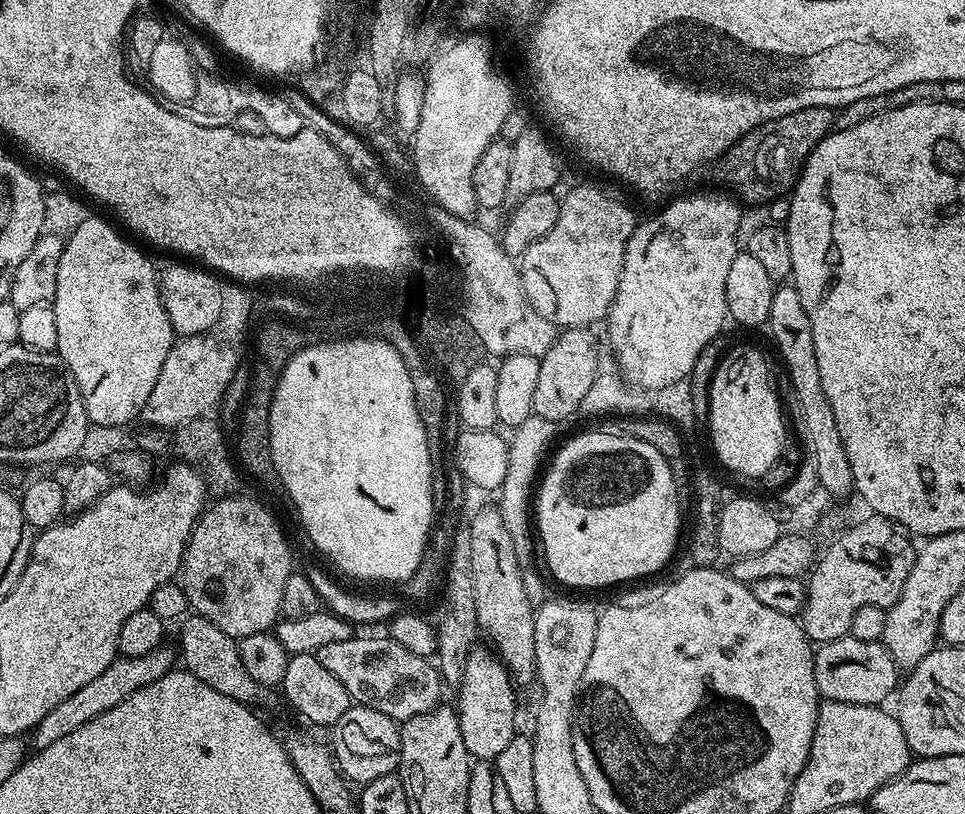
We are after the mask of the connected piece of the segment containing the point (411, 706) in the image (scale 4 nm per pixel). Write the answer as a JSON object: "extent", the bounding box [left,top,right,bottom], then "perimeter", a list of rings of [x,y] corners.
{"extent":[314,634,442,722],"perimeter":[[[353,634],[346,642],[330,643],[314,654],[346,686],[356,704],[365,704],[397,722],[426,714],[441,703],[442,679],[437,665],[431,659],[410,654],[406,646],[398,646],[387,635]]]}

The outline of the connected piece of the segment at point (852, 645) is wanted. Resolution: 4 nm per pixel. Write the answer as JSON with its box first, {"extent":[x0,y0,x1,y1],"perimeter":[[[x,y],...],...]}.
{"extent":[814,635,901,706],"perimeter":[[[846,635],[819,645],[814,652],[816,689],[824,700],[880,706],[891,692],[893,695],[897,691],[901,676],[901,669],[896,667],[894,658],[880,642],[858,642],[858,638]]]}

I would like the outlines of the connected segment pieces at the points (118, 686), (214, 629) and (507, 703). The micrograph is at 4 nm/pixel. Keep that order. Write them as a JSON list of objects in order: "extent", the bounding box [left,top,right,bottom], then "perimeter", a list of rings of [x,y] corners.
[{"extent":[30,646,174,749],"perimeter":[[[168,646],[155,648],[150,654],[141,656],[117,655],[116,659],[110,662],[110,666],[106,666],[106,670],[102,670],[102,674],[94,678],[94,682],[86,682],[82,690],[70,694],[70,698],[64,699],[63,702],[58,702],[58,706],[54,706],[54,710],[50,710],[50,714],[46,714],[46,718],[42,718],[42,722],[36,724],[30,733],[33,749],[54,746],[58,738],[66,738],[66,734],[74,734],[74,730],[78,730],[78,726],[86,726],[90,718],[98,718],[98,714],[106,714],[106,710],[114,710],[114,706],[130,698],[130,694],[142,690],[142,686],[150,686],[150,682],[158,682],[158,678],[173,671],[172,656],[174,660],[173,649],[171,652]]]},{"extent":[178,614,270,706],"perimeter":[[[195,614],[189,615],[180,626],[178,656],[179,659],[180,656],[184,659],[183,667],[187,672],[202,678],[202,682],[206,682],[206,686],[211,686],[213,690],[218,690],[218,694],[226,694],[243,704],[256,706],[256,703],[267,702],[268,696],[270,696],[269,689],[254,682],[254,678],[250,678],[250,674],[246,674],[246,666],[242,666],[240,657],[240,645],[233,637],[218,630],[218,626],[211,624],[206,617]]]},{"extent":[458,646,518,762],"perimeter":[[[488,646],[469,648],[464,664],[464,676],[458,687],[460,704],[458,715],[462,742],[466,742],[466,750],[473,761],[487,760],[495,762],[498,754],[510,746],[510,742],[518,735],[516,728],[516,692],[514,681],[508,669]]]}]

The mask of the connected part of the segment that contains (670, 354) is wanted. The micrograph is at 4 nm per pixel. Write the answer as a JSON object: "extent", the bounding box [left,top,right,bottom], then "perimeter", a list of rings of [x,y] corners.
{"extent":[606,192,741,384],"perimeter":[[[700,192],[697,196],[684,196],[681,200],[666,205],[657,216],[652,216],[649,220],[641,219],[632,231],[632,237],[626,246],[624,269],[620,275],[616,297],[606,317],[606,325],[608,324],[606,340],[620,349],[620,361],[623,362],[624,368],[628,368],[628,377],[632,380],[640,380],[640,384],[668,384],[668,380],[676,380],[680,372],[687,372],[692,376],[696,368],[695,364],[700,360],[700,351],[719,334],[724,320],[729,319],[726,306],[726,274],[730,270],[730,262],[734,262],[738,251],[736,239],[740,236],[741,205],[731,195],[720,192]]]}

